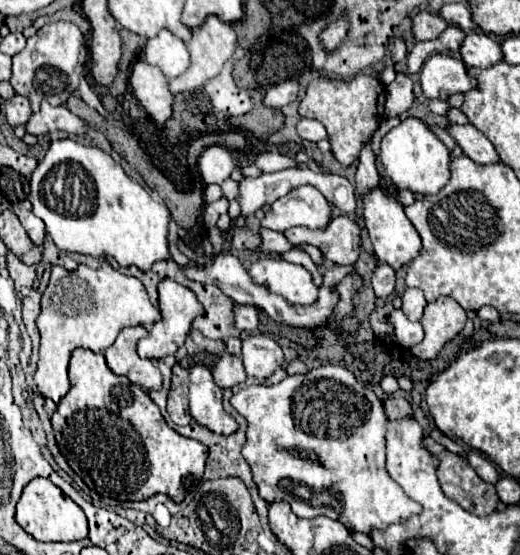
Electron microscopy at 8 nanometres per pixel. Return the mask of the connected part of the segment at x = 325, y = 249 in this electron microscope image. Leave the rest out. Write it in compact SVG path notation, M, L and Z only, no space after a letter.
M337 216L323 232L311 232L309 228L289 228L285 232L293 246L313 244L323 256L335 264L355 264L361 252L361 228L351 216Z

